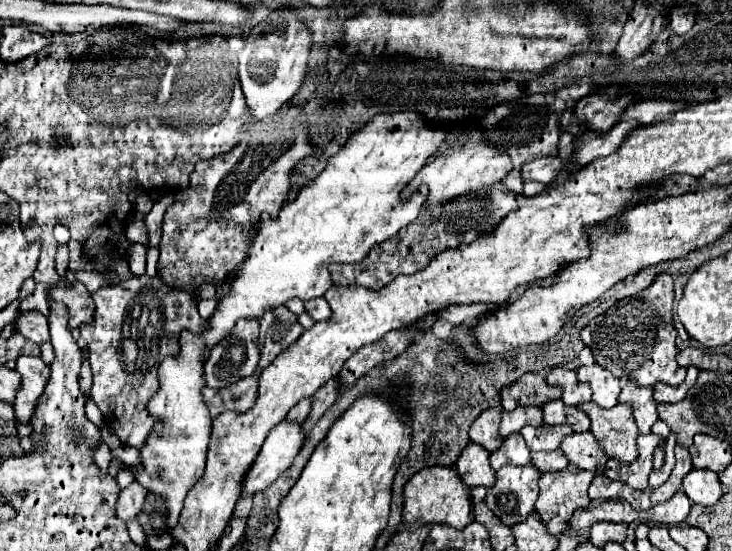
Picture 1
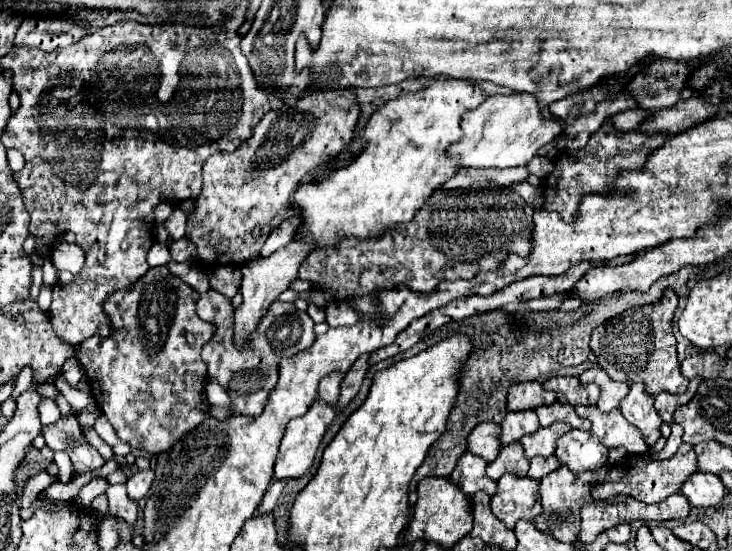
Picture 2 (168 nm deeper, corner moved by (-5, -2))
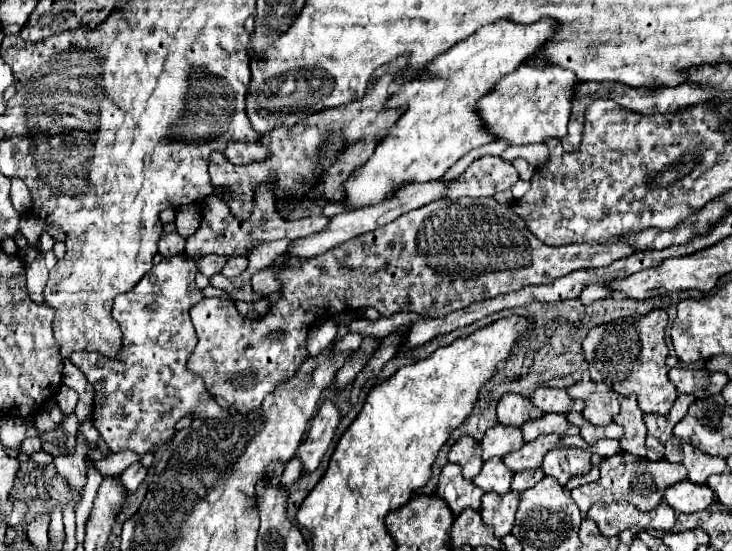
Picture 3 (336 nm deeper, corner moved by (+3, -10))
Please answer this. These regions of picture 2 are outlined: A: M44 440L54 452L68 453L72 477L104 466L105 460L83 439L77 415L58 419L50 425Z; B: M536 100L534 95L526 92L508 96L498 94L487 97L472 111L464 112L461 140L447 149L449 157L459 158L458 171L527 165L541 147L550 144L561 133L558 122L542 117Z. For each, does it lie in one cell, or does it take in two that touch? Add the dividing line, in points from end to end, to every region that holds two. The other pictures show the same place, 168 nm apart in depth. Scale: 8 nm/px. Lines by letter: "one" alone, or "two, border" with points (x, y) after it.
A: one
B: one

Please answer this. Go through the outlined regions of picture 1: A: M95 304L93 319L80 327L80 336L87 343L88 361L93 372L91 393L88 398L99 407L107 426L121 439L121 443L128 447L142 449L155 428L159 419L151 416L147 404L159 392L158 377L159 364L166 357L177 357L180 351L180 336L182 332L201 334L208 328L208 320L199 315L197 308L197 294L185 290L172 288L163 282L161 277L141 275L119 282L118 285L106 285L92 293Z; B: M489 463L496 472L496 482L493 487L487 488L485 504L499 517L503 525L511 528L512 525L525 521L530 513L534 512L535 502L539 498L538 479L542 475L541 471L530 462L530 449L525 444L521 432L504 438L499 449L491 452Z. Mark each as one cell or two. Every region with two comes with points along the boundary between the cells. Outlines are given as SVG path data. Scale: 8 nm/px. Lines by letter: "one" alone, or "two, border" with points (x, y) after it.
A: one
B: two, border (529, 461), (527, 464), (521, 465), (505, 464), (495, 471)

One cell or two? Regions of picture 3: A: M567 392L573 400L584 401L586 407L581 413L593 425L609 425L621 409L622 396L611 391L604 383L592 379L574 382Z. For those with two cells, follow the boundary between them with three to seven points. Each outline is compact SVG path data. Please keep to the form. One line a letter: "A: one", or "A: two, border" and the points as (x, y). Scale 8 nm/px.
A: one

